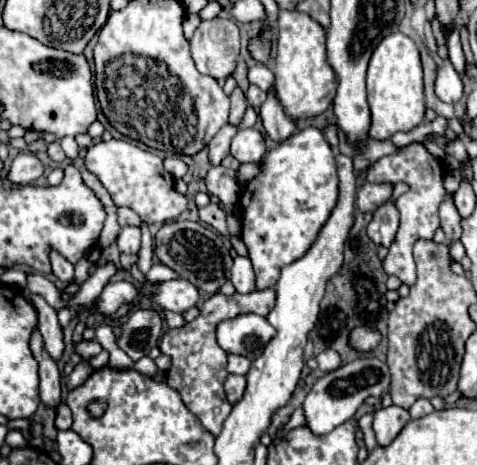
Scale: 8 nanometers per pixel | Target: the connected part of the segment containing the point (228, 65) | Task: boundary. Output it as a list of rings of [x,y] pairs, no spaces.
[[[201,21],[189,43],[199,73],[221,81],[235,71],[239,57],[239,29],[235,21]]]

